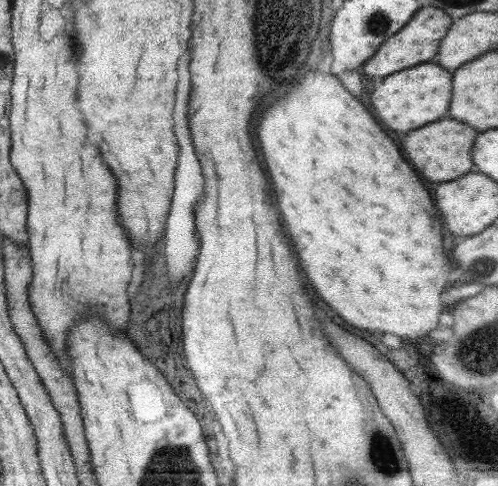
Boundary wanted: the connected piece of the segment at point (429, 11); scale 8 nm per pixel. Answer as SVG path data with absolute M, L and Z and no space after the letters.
M424 6L414 16L412 20L399 30L394 36L387 38L374 57L368 59L368 62L362 66L366 70L368 76L390 76L394 72L400 72L408 66L416 66L416 64L431 62L436 59L440 42L444 38L444 34L448 34L448 30L452 26L452 18L444 12L438 10L434 6Z

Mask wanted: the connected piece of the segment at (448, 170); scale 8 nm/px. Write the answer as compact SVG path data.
M446 118L446 120L432 122L428 126L422 126L418 130L412 130L408 138L402 142L402 148L404 148L404 154L410 156L412 166L422 176L426 176L432 182L448 182L452 178L460 178L466 172L475 170L472 162L472 146L476 136L478 132L472 130L470 126L464 126L464 122Z

